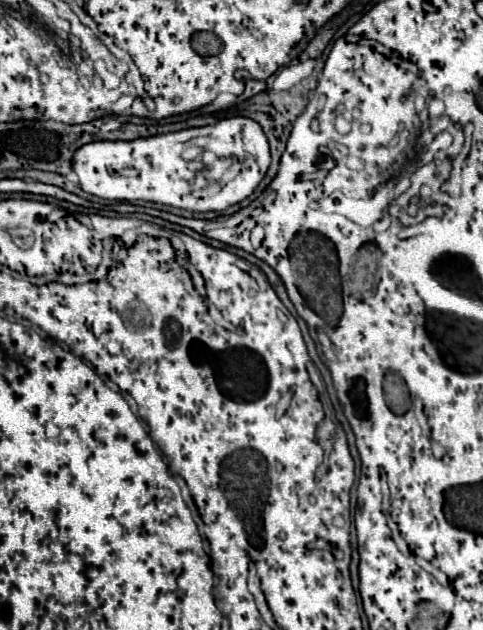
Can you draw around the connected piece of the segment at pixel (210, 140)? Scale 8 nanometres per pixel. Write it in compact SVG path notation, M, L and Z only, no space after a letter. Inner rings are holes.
M240 115L226 117L226 119L222 119L214 125L206 125L206 127L192 127L192 129L182 129L182 131L174 131L174 133L138 137L132 141L94 141L94 143L88 143L86 147L78 147L78 151L74 151L74 159L72 159L72 171L78 175L80 187L82 187L82 191L86 191L90 195L110 199L110 201L142 199L142 201L152 201L152 203L190 209L190 211L222 211L230 205L240 203L262 181L262 177L268 171L268 165L270 165L270 149L268 149L268 141L264 137L262 127L254 119L240 117ZM188 145L198 145L202 149L216 153L220 157L220 161L226 163L224 169L216 171L214 179L212 179L212 175L200 175L200 173L196 179L196 173L188 171L186 161L180 157L180 153Z

